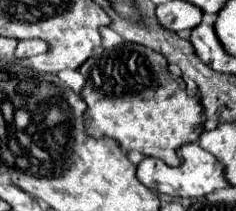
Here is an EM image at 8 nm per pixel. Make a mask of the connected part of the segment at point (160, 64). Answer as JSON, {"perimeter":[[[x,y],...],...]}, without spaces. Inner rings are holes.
{"perimeter":[[[124,43],[124,45],[110,49],[110,53],[104,53],[104,55],[98,53],[94,57],[90,57],[80,67],[80,73],[86,79],[82,95],[84,95],[84,101],[88,105],[86,129],[90,135],[112,137],[114,141],[118,141],[118,145],[124,151],[138,151],[146,157],[158,157],[172,167],[180,165],[178,149],[186,143],[198,141],[198,137],[202,133],[204,107],[202,107],[198,97],[188,95],[186,83],[182,77],[178,77],[178,81],[172,79],[172,73],[168,71],[168,63],[160,53],[146,49],[142,45]]]}

